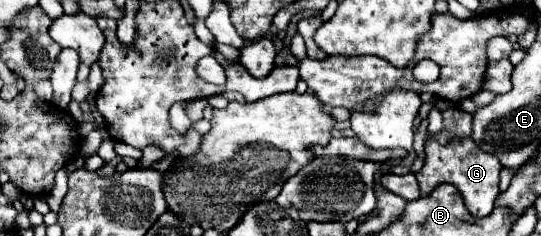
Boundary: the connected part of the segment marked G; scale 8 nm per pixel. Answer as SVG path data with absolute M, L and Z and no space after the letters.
M471 137L453 139L447 145L439 145L437 141L429 141L429 143L425 143L425 155L427 155L425 165L417 173L421 197L427 197L437 185L449 183L449 185L457 187L457 191L461 193L461 197L465 201L465 207L469 209L469 213L473 217L487 217L493 211L493 203L499 195L499 187L497 187L499 185L499 171L503 169L501 163L497 161L497 157L477 149L477 145Z

